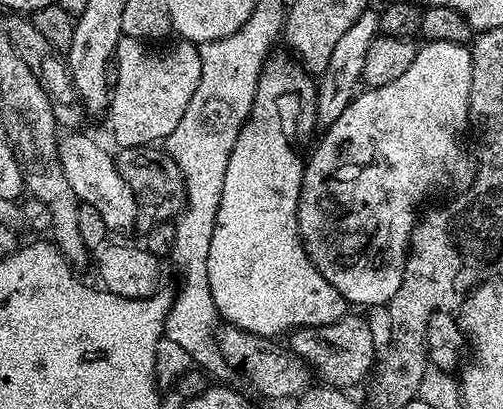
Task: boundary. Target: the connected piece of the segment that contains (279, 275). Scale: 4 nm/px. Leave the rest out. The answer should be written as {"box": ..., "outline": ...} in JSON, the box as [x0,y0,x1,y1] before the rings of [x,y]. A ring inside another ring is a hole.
{"box":[207,52,347,339],"outline":[[[274,52],[265,62],[261,74],[259,75],[259,87],[255,91],[255,103],[249,112],[249,118],[243,123],[239,135],[235,139],[235,147],[231,151],[231,159],[227,159],[227,175],[223,175],[223,195],[219,199],[219,211],[215,215],[215,231],[211,235],[211,255],[207,255],[207,279],[211,279],[211,295],[215,299],[218,307],[233,305],[232,324],[238,325],[239,328],[254,333],[260,337],[270,339],[280,338],[290,331],[301,328],[302,325],[326,325],[335,323],[340,317],[346,316],[347,302],[327,279],[311,263],[307,255],[304,243],[301,242],[299,235],[299,223],[297,222],[297,204],[301,194],[301,184],[305,174],[305,163],[307,160],[307,145],[305,149],[304,141],[312,135],[313,129],[318,128],[317,124],[317,86],[314,78],[308,72],[303,71],[302,66],[296,60],[288,56]]]}

